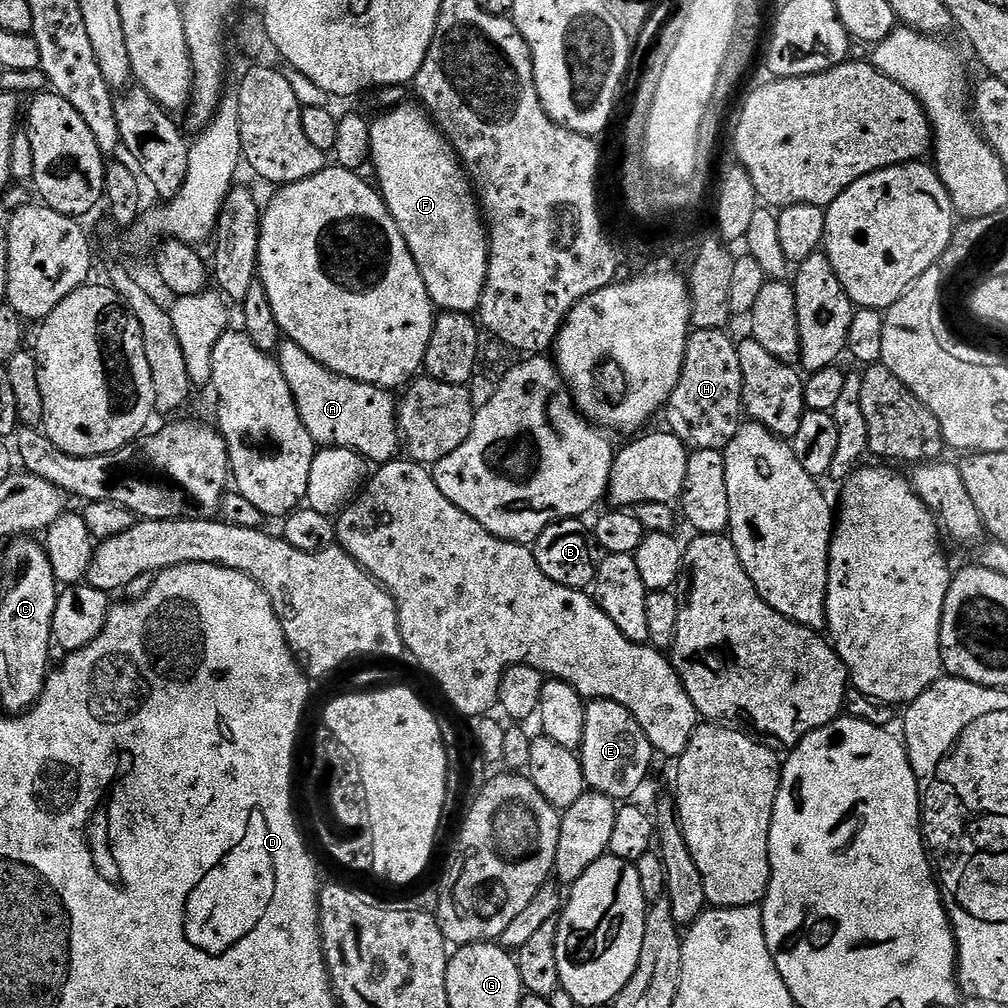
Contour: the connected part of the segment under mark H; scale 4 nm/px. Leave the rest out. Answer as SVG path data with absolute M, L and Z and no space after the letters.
M698 328L689 335L678 386L674 386L662 412L668 419L667 431L673 432L692 452L721 451L742 423L742 366L738 366L737 341L728 334L723 328Z

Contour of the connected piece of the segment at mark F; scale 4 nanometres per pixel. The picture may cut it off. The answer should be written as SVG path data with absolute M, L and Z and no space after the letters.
M401 103L385 116L371 121L371 167L376 167L378 191L384 198L418 270L433 305L445 312L475 313L480 307L484 283L488 277L488 229L474 191L459 156L444 133L436 127L431 116L419 103Z

